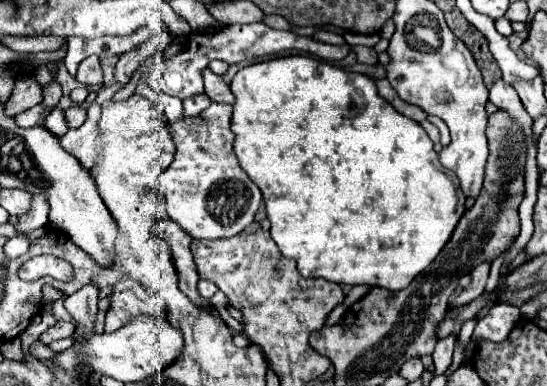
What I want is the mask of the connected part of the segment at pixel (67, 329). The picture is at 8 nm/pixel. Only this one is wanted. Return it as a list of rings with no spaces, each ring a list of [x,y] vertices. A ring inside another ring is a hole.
[[[56,321],[56,325],[52,325],[48,331],[44,331],[40,335],[40,341],[50,345],[52,341],[56,339],[64,339],[64,337],[72,337],[74,333],[74,325],[72,323],[66,323],[66,321]]]

